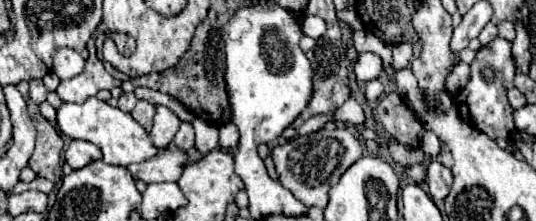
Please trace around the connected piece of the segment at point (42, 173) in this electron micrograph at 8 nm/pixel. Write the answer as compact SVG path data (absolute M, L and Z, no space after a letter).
M22 81L18 89L24 95L28 103L28 113L36 125L36 149L30 157L30 167L38 177L46 177L52 183L58 183L62 179L60 155L62 155L64 141L58 135L58 131L40 115L38 105L28 97L28 81Z

